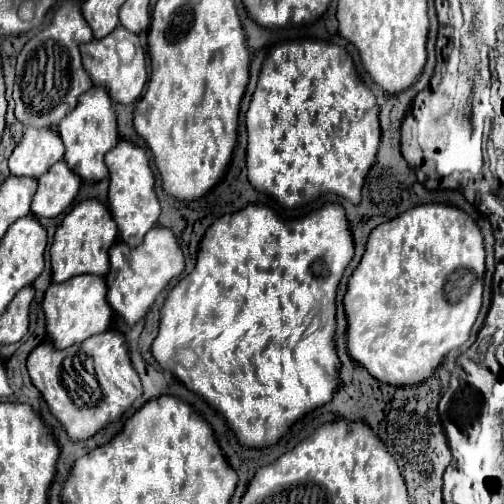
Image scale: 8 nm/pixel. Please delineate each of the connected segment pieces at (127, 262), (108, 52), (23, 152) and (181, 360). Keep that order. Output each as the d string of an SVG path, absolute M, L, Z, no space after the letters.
M153 226L137 248L129 248L123 242L115 242L109 248L109 262L111 268L109 274L105 276L109 286L107 302L129 326L141 320L155 302L155 298L159 296L159 292L167 286L167 282L185 270L185 258L177 244L177 236L173 234L171 228L161 226Z
M117 26L109 36L101 40L95 38L89 44L81 44L81 56L83 56L85 70L89 72L93 84L105 84L105 88L109 88L109 94L115 102L133 104L143 92L143 86L147 82L145 52L141 48L139 36L129 32L127 28Z
M25 128L21 142L9 158L13 176L39 178L49 166L63 160L63 144L51 128Z
M249 204L243 210L235 214L221 216L215 224L209 226L205 232L197 264L191 274L187 274L183 280L177 282L177 286L169 292L163 308L161 308L161 324L159 334L151 344L151 354L163 368L171 368L175 376L193 392L203 396L209 404L213 404L231 424L237 440L243 446L249 448L263 448L275 444L289 426L301 418L303 414L331 402L335 390L339 388L339 356L335 348L335 326L337 326L337 308L335 308L335 296L339 288L339 280L347 268L347 264L353 258L353 236L349 230L347 214L341 204L327 204L315 212L309 212L307 216L301 216L297 220L283 220L273 208L269 206L257 206Z

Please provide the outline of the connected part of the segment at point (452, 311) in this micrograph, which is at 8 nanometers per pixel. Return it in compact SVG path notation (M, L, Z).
M423 204L379 224L367 240L365 254L351 274L345 294L347 348L351 358L385 384L413 386L427 380L451 350L467 342L481 310L483 274L483 234L477 222L455 206Z

